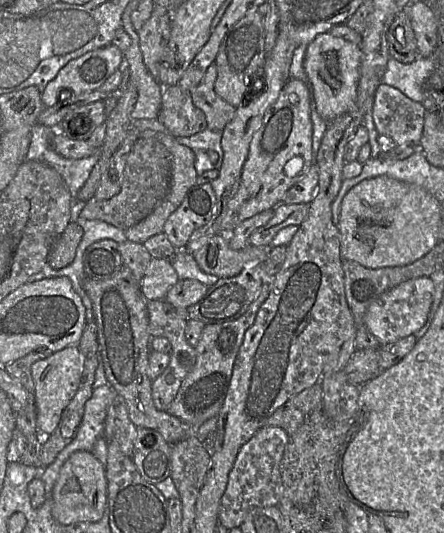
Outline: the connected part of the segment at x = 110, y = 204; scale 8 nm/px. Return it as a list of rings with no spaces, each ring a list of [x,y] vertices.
[[[137,137],[128,154],[120,192],[107,200],[88,200],[79,215],[87,220],[99,220],[127,230],[138,224],[161,205],[170,190],[172,157],[166,147],[153,138]]]

